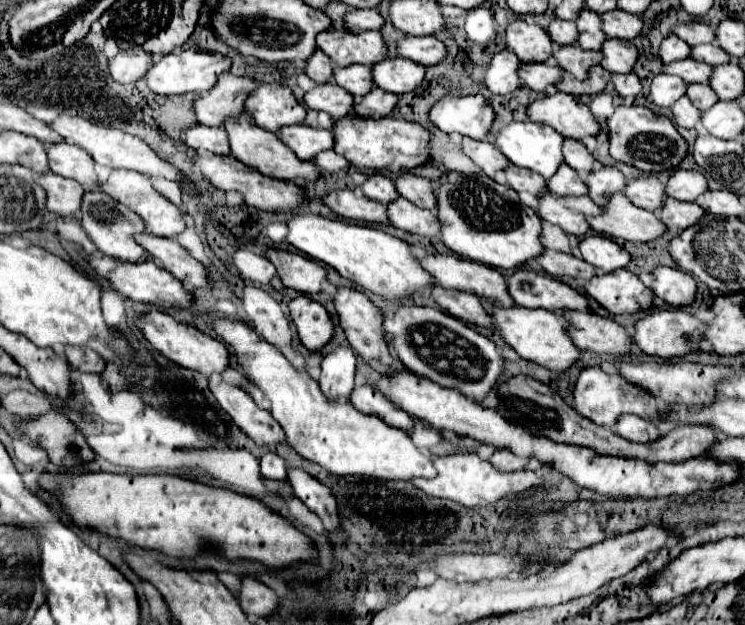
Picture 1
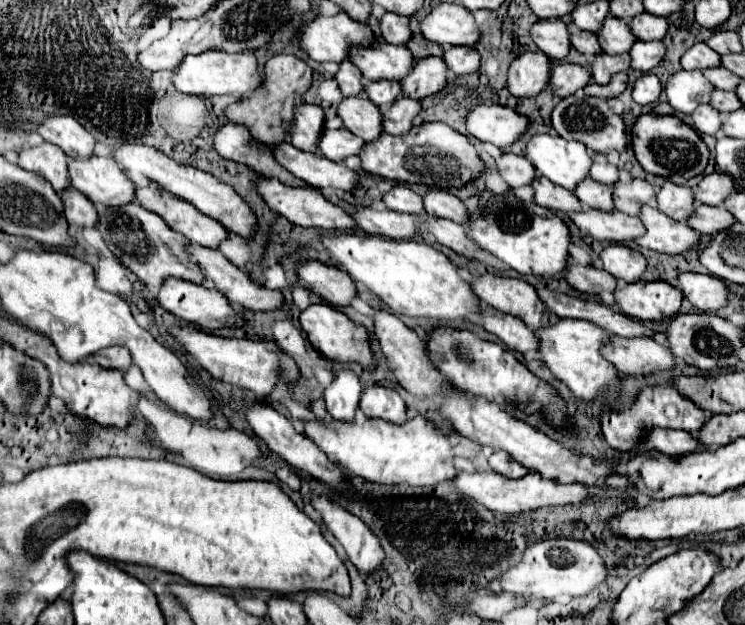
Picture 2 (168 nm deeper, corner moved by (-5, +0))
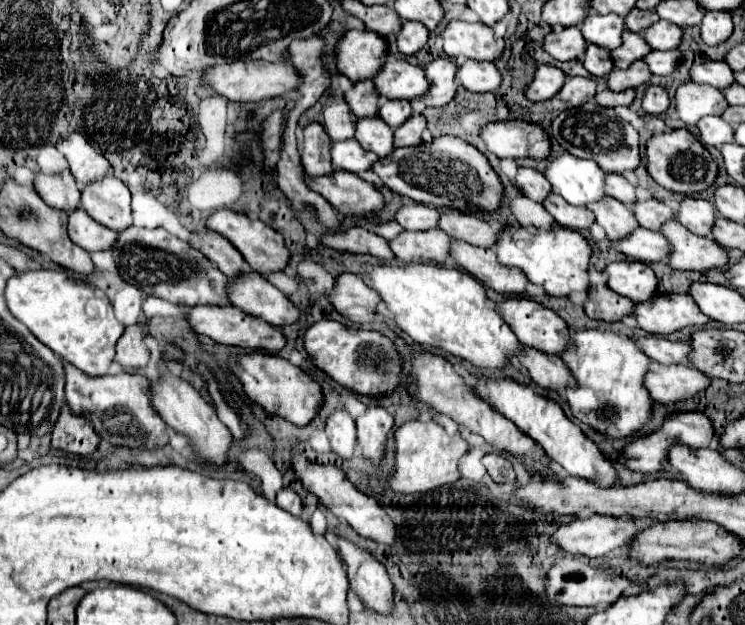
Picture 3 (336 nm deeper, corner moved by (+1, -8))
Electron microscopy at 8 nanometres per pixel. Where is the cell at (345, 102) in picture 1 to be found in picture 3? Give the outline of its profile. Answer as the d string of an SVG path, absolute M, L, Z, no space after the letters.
M380 117L374 119L360 119L356 125L356 139L360 145L378 157L388 157L396 149L392 145L392 129L380 121Z

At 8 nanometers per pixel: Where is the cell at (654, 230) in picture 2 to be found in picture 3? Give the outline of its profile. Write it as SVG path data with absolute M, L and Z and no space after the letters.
M668 221L662 227L662 233L668 237L672 247L672 255L666 261L672 269L710 271L728 265L728 249L708 237L690 233L678 221Z

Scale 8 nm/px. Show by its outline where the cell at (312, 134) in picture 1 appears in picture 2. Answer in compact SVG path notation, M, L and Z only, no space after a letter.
M324 129L316 147L320 149L322 157L340 163L348 155L358 155L362 145L364 145L364 141L356 135L352 135L348 129L338 129L338 131Z

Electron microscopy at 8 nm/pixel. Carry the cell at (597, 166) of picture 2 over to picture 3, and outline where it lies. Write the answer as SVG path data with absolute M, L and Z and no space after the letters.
M606 175L606 195L622 201L624 205L634 205L636 203L636 189L630 185L622 175Z

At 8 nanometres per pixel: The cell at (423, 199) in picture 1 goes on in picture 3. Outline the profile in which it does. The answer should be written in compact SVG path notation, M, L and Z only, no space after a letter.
M450 211L442 215L440 229L444 229L450 237L472 243L476 247L494 247L496 237L500 235L500 229L504 227L498 227L496 231L484 219L478 219L474 215L460 213L460 211Z

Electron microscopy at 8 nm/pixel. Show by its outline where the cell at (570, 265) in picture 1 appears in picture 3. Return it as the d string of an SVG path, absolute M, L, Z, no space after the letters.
M596 285L596 287L592 287L584 309L586 309L586 315L592 319L614 323L626 315L634 315L636 303L626 297L620 297L618 293L614 293L608 287Z

